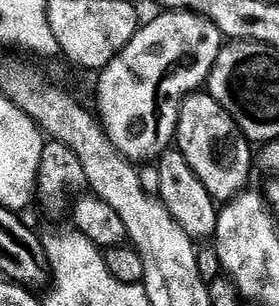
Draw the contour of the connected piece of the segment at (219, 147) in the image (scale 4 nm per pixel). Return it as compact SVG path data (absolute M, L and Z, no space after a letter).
M193 92L181 102L174 146L186 156L186 162L194 168L194 176L206 184L206 192L210 192L217 203L231 202L247 187L244 185L252 174L252 166L254 170L253 143L211 94Z

